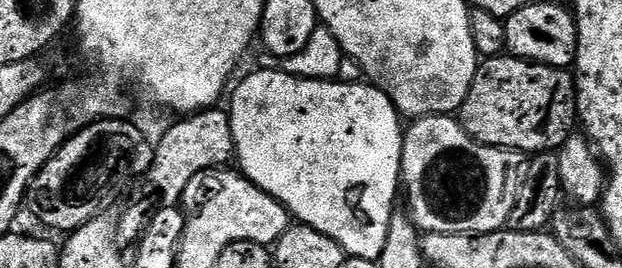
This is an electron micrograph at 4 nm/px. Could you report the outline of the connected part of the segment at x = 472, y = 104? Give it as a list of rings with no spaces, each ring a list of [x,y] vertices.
[[[501,56],[483,59],[476,67],[470,92],[460,105],[458,121],[475,142],[484,146],[499,146],[501,150],[525,152],[556,152],[573,133],[578,122],[576,113],[576,84],[568,70],[555,70],[537,62]]]

